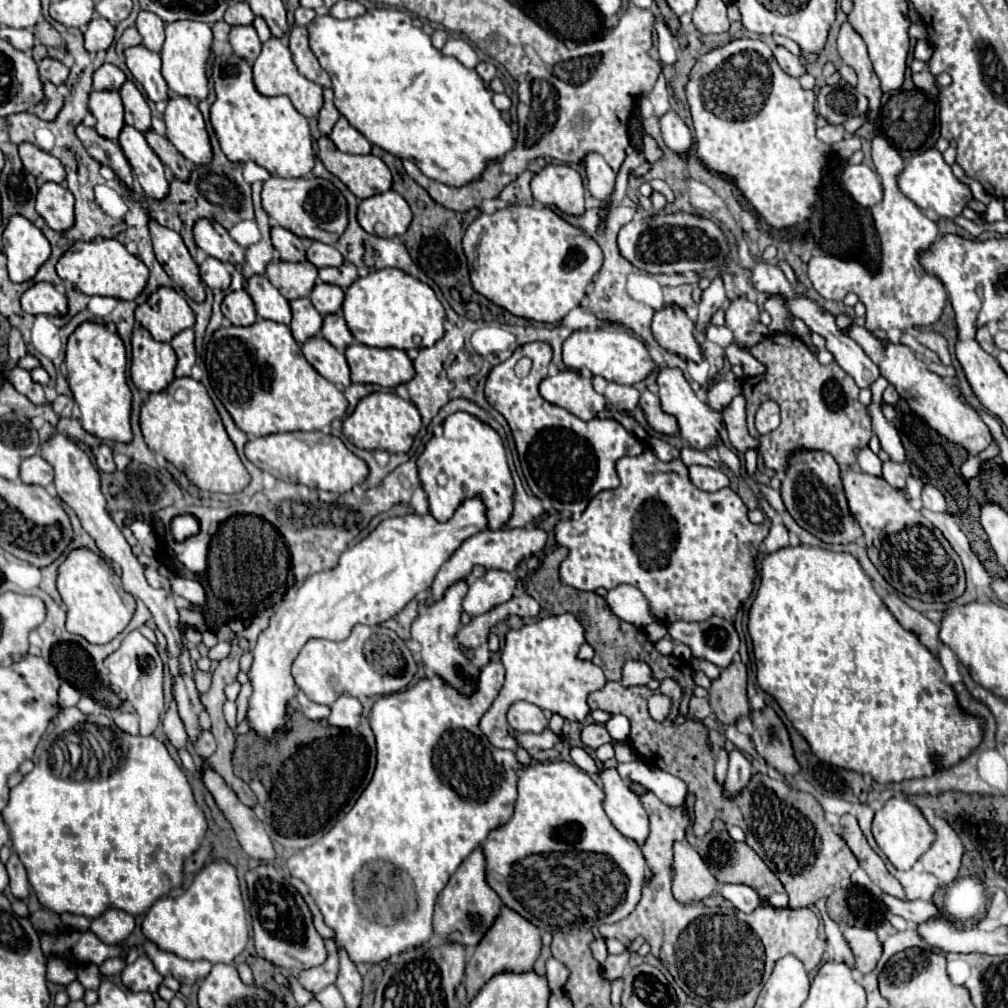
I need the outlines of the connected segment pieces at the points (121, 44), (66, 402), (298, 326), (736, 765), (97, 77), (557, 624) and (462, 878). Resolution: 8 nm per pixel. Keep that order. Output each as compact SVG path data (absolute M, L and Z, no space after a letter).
M129 26L123 34L121 34L121 38L117 40L117 54L119 56L123 56L123 50L125 48L129 48L129 46L137 46L137 44L141 44L141 34L137 32L137 28L135 26Z
M57 396L55 400L53 400L53 410L59 414L59 416L71 416L71 408L73 408L73 400L69 398L69 396Z
M297 298L293 302L289 302L291 312L293 312L293 320L291 320L291 332L293 338L303 344L307 338L319 334L321 330L321 314L313 308L313 304L309 302L309 298Z
M733 748L729 752L729 772L725 780L727 794L737 794L749 782L749 778L751 778L751 762L739 748Z
M101 64L93 72L93 88L95 90L119 90L127 80L125 72L113 64Z
M573 614L549 616L539 622L527 624L519 630L509 630L505 636L505 646L501 652L501 662L505 666L505 684L491 704L491 708L481 718L481 730L487 734L493 746L517 750L517 740L509 736L507 710L513 702L527 700L543 710L551 710L567 720L583 722L589 714L587 696L605 686L605 674L599 666L589 660L581 660L579 648L585 642L585 628Z
M475 848L439 894L435 904L433 928L443 940L459 942L463 946L475 946L497 918L499 908L501 908L501 898L485 882L485 854L481 854L481 848Z

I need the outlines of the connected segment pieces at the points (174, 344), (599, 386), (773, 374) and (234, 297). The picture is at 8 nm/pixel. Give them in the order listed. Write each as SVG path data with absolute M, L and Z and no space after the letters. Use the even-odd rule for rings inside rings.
M187 328L183 332L179 332L171 342L171 348L177 354L177 368L175 368L175 376L183 378L183 376L191 376L191 368L195 364L195 346L193 346L193 330Z
M593 376L593 388L603 394L619 412L631 412L639 404L639 392L635 386L623 386L601 376Z
M769 334L755 346L747 348L767 370L757 378L743 380L743 396L747 400L747 428L749 434L759 438L761 456L767 468L783 470L787 458L797 448L825 450L835 456L839 466L853 466L855 452L867 446L873 430L867 416L867 408L859 404L859 388L853 378L841 370L837 362L827 366L819 364L817 356L811 354L805 344L793 334ZM775 400L781 406L781 424L777 430L761 436L753 426L755 410L761 402Z
M245 290L229 292L223 298L221 310L223 310L225 318L229 318L231 324L235 324L235 326L251 326L257 320L253 300Z

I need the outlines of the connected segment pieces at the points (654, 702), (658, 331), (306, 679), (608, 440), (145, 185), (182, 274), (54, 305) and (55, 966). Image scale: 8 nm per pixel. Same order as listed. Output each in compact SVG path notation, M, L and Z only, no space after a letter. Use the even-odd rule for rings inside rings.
M653 694L651 696L651 716L657 722L663 722L667 720L669 712L671 712L671 698L665 694Z
M665 304L653 316L653 336L669 352L701 362L701 348L693 338L693 320L677 304Z
M355 626L351 636L347 640L341 640L341 642L331 642L331 640L309 640L299 656L295 658L293 662L293 678L295 678L295 684L307 694L309 700L317 702L317 704L331 704L337 696L341 694L349 694L349 696L383 696L383 694L391 694L391 692L399 692L403 690L413 674L415 674L417 666L415 666L415 660L411 656L411 652L405 648L403 640L389 628L383 628L383 626L377 626L377 630L373 630L373 626ZM373 634L387 634L397 646L401 646L401 652L403 652L403 658L405 658L405 666L401 670L401 674L379 674L365 658L363 654L363 646L365 642L373 636Z
M529 342L515 348L509 360L497 364L489 372L485 382L485 398L499 414L505 416L513 432L523 476L531 492L543 502L549 500L551 506L561 514L577 518L601 490L619 486L615 462L623 456L643 454L647 444L635 434L627 432L613 418L593 418L585 422L565 408L549 404L539 394L539 382L547 376L551 356L553 348L547 342ZM523 356L533 360L533 368L525 378L519 378L513 366Z
M125 124L121 128L117 142L123 148L123 154L129 160L133 172L137 174L137 180L139 180L145 196L155 198L155 200L165 198L165 194L169 190L169 180L165 176L163 162L151 150L145 136L139 130L133 130L133 126Z
M149 222L153 250L163 270L173 278L173 282L195 302L205 300L205 288L199 278L197 264L191 260L189 250L185 248L181 236L169 228L159 226L157 222Z
M35 282L25 294L21 296L21 306L25 312L37 316L63 316L67 314L67 298L49 282Z
M53 958L49 964L47 964L47 980L53 982L53 984L69 984L73 982L77 976L77 970L75 968L69 968L67 962L59 960L59 958Z

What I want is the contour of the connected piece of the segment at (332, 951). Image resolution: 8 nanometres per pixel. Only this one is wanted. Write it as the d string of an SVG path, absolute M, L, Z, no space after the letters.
M325 938L325 948L327 948L327 952L329 952L329 958L327 958L325 964L297 972L299 984L301 984L305 990L309 990L309 992L321 992L323 988L335 984L335 980L337 980L339 954L337 954L335 942L333 942L331 938Z

